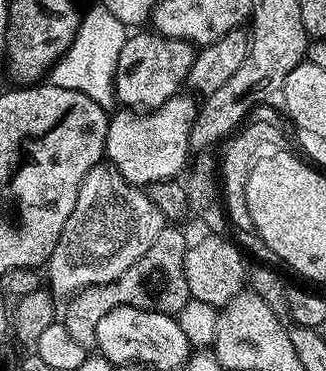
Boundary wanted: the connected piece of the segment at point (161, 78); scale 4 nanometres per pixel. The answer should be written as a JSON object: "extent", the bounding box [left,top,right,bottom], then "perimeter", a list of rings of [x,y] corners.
{"extent":[116,30,196,110],"perimeter":[[[154,30],[143,32],[140,36],[128,35],[121,46],[121,54],[117,54],[116,101],[127,110],[160,108],[169,98],[180,95],[196,53],[186,40],[161,36]]]}

